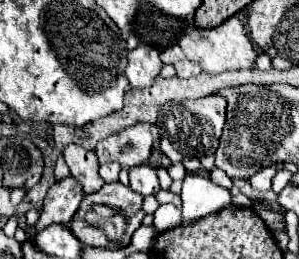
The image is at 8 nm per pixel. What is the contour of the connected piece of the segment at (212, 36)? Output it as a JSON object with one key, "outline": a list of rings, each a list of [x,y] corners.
{"outline":[[[235,16],[225,20],[221,26],[213,28],[213,30],[191,28],[189,32],[183,34],[183,38],[179,40],[179,46],[183,48],[185,56],[191,62],[197,62],[205,72],[213,72],[213,74],[225,72],[225,70],[253,68],[255,60],[257,60],[257,50],[255,50],[251,38],[245,34],[245,26]]]}

